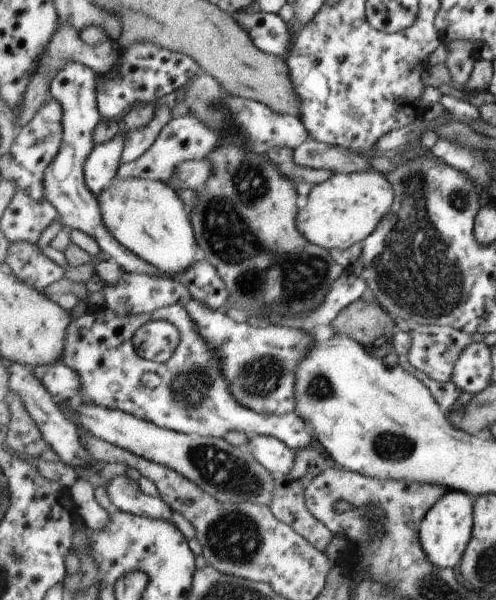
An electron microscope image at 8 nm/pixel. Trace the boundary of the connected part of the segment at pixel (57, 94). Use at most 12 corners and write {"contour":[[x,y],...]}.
{"contour":[[70,62],[51,94],[63,145],[46,168],[64,228],[93,237],[126,272],[164,277],[106,227],[85,180],[103,117],[97,73]]}

